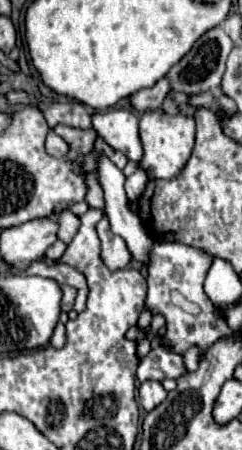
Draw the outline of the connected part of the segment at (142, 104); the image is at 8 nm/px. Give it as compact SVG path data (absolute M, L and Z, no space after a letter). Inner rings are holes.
M163 78L163 80L159 80L153 88L145 88L145 90L141 90L141 92L133 94L133 96L129 98L129 102L131 102L131 106L133 106L137 112L161 110L163 102L165 102L173 92L175 92L175 90L171 88L169 80Z

